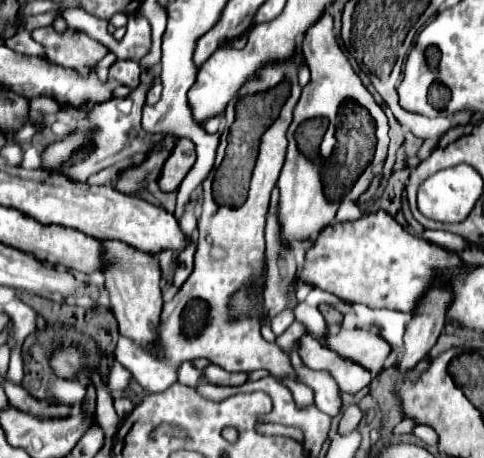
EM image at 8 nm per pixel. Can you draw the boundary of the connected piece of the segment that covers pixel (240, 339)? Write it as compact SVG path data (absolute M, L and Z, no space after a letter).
M292 60L288 64L272 64L258 72L254 80L250 80L240 92L236 93L225 110L226 125L220 137L216 152L213 170L216 170L218 150L224 148L222 142L224 134L228 136L230 127L235 120L236 104L244 96L270 90L278 86L280 82L290 82L292 90L286 98L280 116L272 122L272 126L262 134L258 158L252 170L250 180L250 192L242 206L238 208L218 207L212 200L210 192L206 192L203 185L202 206L200 218L198 218L198 246L194 256L194 272L184 282L184 286L176 292L176 296L164 304L162 310L162 322L160 322L160 340L162 340L162 354L154 356L146 350L142 350L138 344L134 344L128 338L120 338L116 346L116 360L130 370L130 374L136 378L136 382L148 392L164 392L168 386L176 382L176 368L194 358L208 358L212 364L228 370L228 372L252 372L258 368L266 368L276 376L294 376L294 368L290 364L290 358L272 342L266 342L260 334L260 318L242 318L242 320L230 320L228 316L228 300L230 296L242 288L254 288L258 294L263 294L266 280L265 269L265 222L270 204L270 192L278 182L278 174L284 164L286 154L286 130L292 122L294 106L300 98L300 84L296 78L296 66L298 62Z

